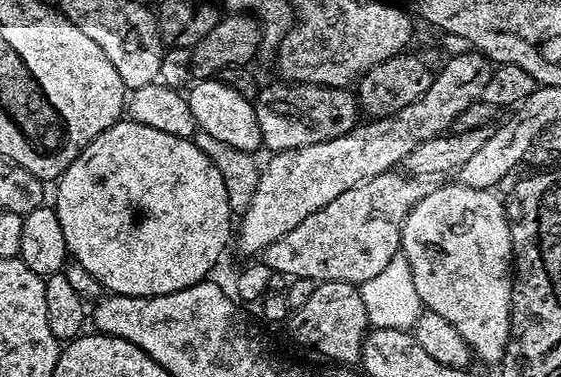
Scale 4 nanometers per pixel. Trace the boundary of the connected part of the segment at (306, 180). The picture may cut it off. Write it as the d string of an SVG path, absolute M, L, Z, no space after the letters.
M465 50L449 55L449 60L435 73L430 90L422 94L410 106L402 106L392 116L382 116L361 122L351 132L326 142L314 142L314 146L302 146L294 150L269 155L268 165L260 169L258 190L250 198L250 206L238 220L240 248L252 258L263 253L278 238L290 234L302 218L310 218L322 206L334 202L338 194L346 194L364 180L383 172L393 171L403 165L406 154L414 146L422 146L435 136L443 136L452 127L458 114L484 94L486 82L490 82L494 65L488 57L475 50Z

